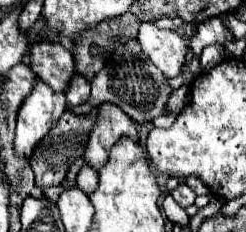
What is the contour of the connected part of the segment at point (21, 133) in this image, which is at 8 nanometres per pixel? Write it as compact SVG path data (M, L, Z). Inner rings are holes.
M40 77L34 83L30 95L18 109L16 125L16 153L26 157L34 151L34 145L58 123L58 117L66 111L66 97L52 91Z

